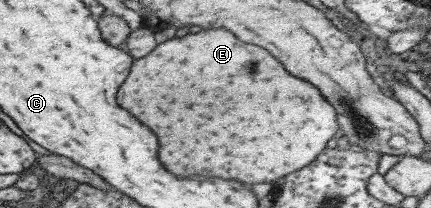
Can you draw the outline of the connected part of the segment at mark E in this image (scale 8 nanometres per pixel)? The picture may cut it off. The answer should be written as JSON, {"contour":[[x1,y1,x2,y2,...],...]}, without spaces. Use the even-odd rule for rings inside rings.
{"contour":[[202,30,184,38,160,44,152,54,138,60,126,86,118,92,118,102,138,114,162,142,162,162,178,176,208,174,234,178,244,184,270,183,286,178,310,164,336,132,332,106,318,90,288,70,268,50,238,40,230,30]]}

